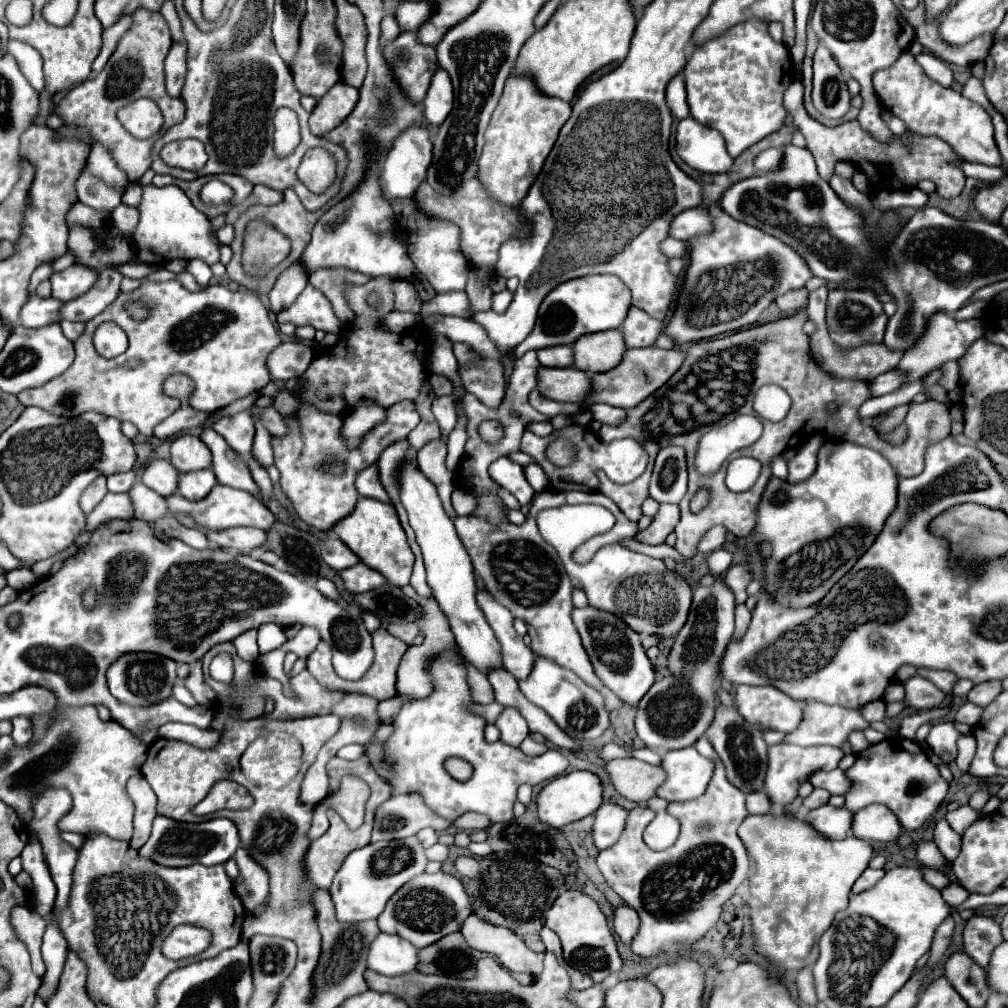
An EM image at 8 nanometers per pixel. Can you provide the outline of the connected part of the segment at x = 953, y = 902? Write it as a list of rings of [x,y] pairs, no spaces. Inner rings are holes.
[[[951,882],[949,886],[945,886],[945,888],[941,890],[941,894],[943,894],[943,900],[945,900],[949,906],[953,906],[953,908],[961,906],[961,904],[967,900],[967,896],[969,896],[969,892],[967,892],[961,884],[957,884],[957,882]]]

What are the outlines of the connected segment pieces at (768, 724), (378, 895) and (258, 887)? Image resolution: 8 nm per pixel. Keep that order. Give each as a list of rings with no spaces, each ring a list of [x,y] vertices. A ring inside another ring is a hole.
[[[737,686],[735,702],[741,716],[765,730],[797,730],[805,702],[797,702],[773,686]]]
[[[417,836],[403,838],[403,840],[391,840],[391,842],[375,842],[367,844],[355,852],[351,852],[343,866],[337,870],[333,884],[329,888],[329,894],[335,902],[337,920],[341,922],[357,922],[357,920],[369,920],[377,918],[387,900],[409,880],[425,872],[427,856],[423,844],[417,840]],[[403,854],[411,854],[409,858]],[[383,874],[397,874],[397,876],[383,876]]]
[[[239,848],[233,858],[237,860],[239,872],[247,884],[247,896],[243,898],[243,906],[247,912],[253,912],[255,906],[261,904],[269,894],[269,872],[265,872],[265,868],[261,868],[261,864],[257,864],[245,852],[245,848]]]

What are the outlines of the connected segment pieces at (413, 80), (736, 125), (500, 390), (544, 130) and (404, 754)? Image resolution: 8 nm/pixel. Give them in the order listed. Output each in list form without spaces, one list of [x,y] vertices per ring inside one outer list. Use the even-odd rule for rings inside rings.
[[[401,32],[385,46],[383,54],[409,100],[419,104],[439,68],[435,48],[421,44],[413,32]]]
[[[759,18],[735,24],[723,36],[697,46],[683,70],[691,116],[719,130],[733,158],[785,126],[787,110],[783,106],[783,94],[793,82],[795,72],[789,48],[783,42],[775,42],[767,26],[769,22]]]
[[[483,358],[481,362],[469,364],[467,368],[461,366],[461,378],[465,390],[475,394],[485,406],[497,408],[505,396],[505,380],[503,368],[497,360]]]
[[[511,74],[499,106],[493,112],[493,120],[489,122],[489,128],[485,132],[485,152],[479,160],[479,180],[485,184],[485,190],[495,200],[501,200],[507,206],[517,206],[541,172],[541,166],[557,140],[555,126],[559,132],[569,116],[569,102],[543,96],[527,76]]]
[[[453,650],[443,652],[431,666],[433,670],[433,680],[435,680],[435,692],[429,698],[423,700],[415,700],[405,704],[397,718],[395,718],[395,732],[389,736],[387,740],[387,758],[389,764],[393,768],[395,778],[389,780],[389,784],[393,786],[393,796],[397,794],[411,794],[417,792],[425,798],[425,804],[435,810],[439,816],[443,816],[445,820],[449,820],[451,824],[465,812],[479,812],[489,816],[489,820],[493,822],[509,822],[513,818],[513,804],[515,804],[515,794],[517,788],[521,784],[529,784],[529,786],[537,786],[543,782],[549,782],[561,774],[565,774],[567,770],[567,758],[559,752],[559,750],[547,750],[541,756],[529,758],[525,756],[519,748],[507,746],[501,740],[489,744],[483,738],[483,728],[485,728],[485,720],[477,714],[471,714],[467,710],[469,704],[473,704],[471,696],[469,696],[469,686],[467,686],[467,678],[465,678],[465,666],[461,664],[459,656],[453,654]],[[451,756],[463,758],[473,766],[473,776],[467,782],[457,782],[453,780],[447,770],[443,768],[443,762]]]

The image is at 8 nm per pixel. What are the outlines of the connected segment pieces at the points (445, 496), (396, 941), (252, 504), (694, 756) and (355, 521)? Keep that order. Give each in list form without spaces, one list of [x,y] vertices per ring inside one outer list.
[[[433,440],[417,452],[417,464],[419,470],[435,484],[439,498],[443,500],[443,508],[454,520],[453,517],[457,516],[451,503],[451,492],[455,490],[455,474],[445,468],[445,456],[447,456],[445,440]]]
[[[379,934],[369,948],[367,964],[383,976],[403,976],[405,972],[417,970],[417,952],[419,950],[401,936]]]
[[[215,486],[211,490],[211,494],[199,502],[189,502],[179,494],[167,496],[165,500],[169,504],[169,512],[189,512],[201,526],[213,528],[213,530],[223,530],[223,528],[233,528],[233,526],[253,526],[253,528],[267,530],[275,522],[275,516],[257,498],[253,498],[245,490],[237,490],[237,488],[229,488],[229,486]]]
[[[695,748],[667,752],[661,768],[667,772],[667,780],[657,796],[669,802],[695,800],[705,792],[713,776],[713,760],[701,756]]]
[[[359,498],[351,516],[345,516],[345,520],[339,520],[331,530],[361,558],[363,564],[381,572],[389,580],[389,584],[399,588],[409,584],[415,558],[407,544],[407,536],[399,524],[393,504],[379,502],[373,498]]]

